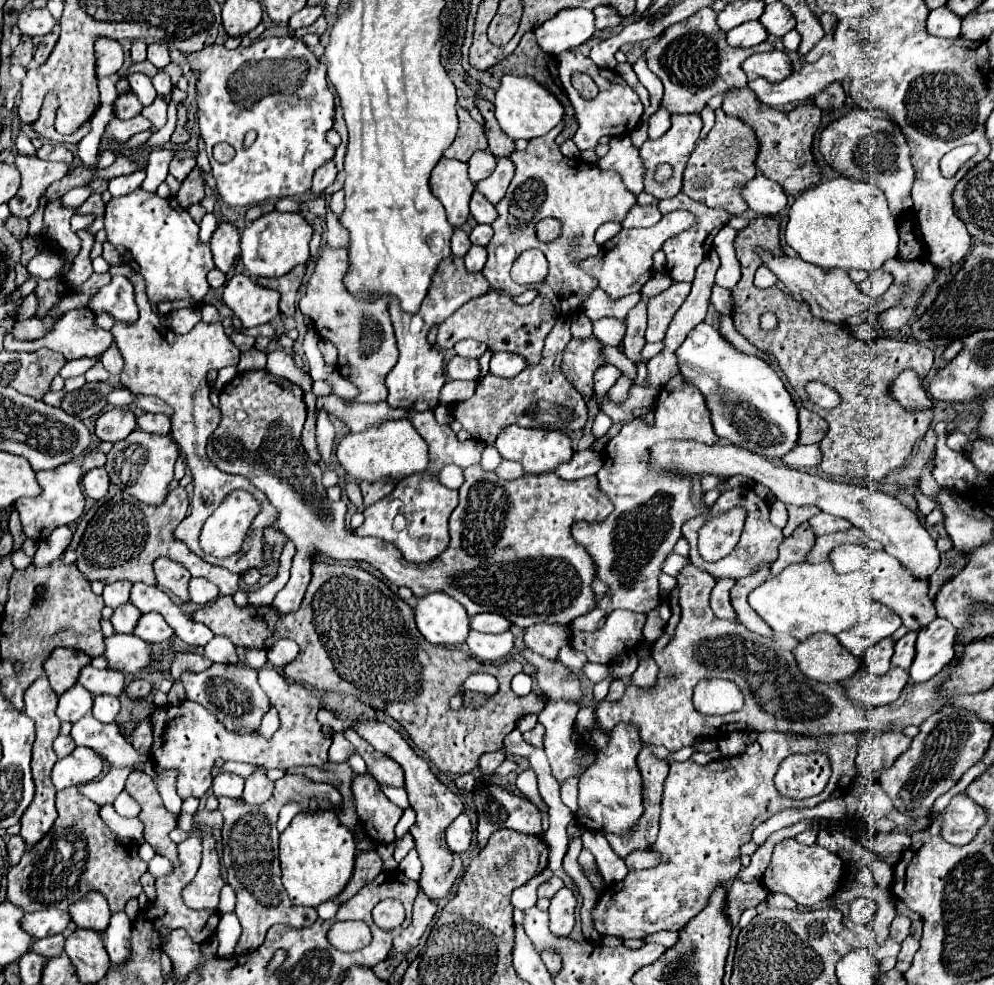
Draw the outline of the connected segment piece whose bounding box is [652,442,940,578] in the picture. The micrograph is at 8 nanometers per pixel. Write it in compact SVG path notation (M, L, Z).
M660 442L652 448L652 466L660 466L676 472L696 472L696 474L714 474L714 476L748 476L754 482L768 486L774 496L784 504L796 506L818 506L822 512L846 518L854 526L866 530L874 540L882 542L884 550L898 558L906 568L910 568L918 578L930 578L940 566L940 552L936 550L936 542L918 522L918 516L900 504L896 498L888 498L888 494L880 494L878 490L868 490L858 484L840 484L826 480L816 474L800 472L788 466L778 466L764 456L752 454L740 446L704 446L696 442Z

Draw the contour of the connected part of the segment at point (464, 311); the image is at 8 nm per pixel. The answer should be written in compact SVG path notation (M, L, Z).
M490 290L482 294L480 298L466 302L460 310L456 310L438 326L436 346L442 350L448 350L448 348L454 348L454 344L464 338L474 338L474 340L484 342L494 352L504 350L504 352L524 354L528 364L536 364L540 360L544 338L548 336L548 330L552 330L556 320L558 320L558 314L552 302L548 302L548 298L536 296L528 306L518 306L512 302L508 294Z

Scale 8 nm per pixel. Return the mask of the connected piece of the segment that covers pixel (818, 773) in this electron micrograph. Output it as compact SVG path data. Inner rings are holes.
M824 752L788 756L776 772L776 788L780 794L794 800L820 794L832 774L829 760Z

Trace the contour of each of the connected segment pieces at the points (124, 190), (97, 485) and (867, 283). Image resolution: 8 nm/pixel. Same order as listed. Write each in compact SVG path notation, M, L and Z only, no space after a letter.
M138 170L138 172L134 172L134 174L130 174L130 176L112 178L112 180L108 182L108 190L110 190L110 194L112 194L114 198L120 198L120 196L126 196L126 194L134 192L136 188L140 188L142 180L144 180L144 172Z
M94 468L90 470L84 480L82 480L82 488L84 488L84 494L92 500L100 500L108 494L108 488L110 488L110 478L108 478L108 472L104 468Z
M880 268L880 270L874 270L874 272L868 274L868 278L860 284L860 290L864 294L868 294L870 298L878 298L878 296L882 296L888 290L892 280L894 280L892 274Z

